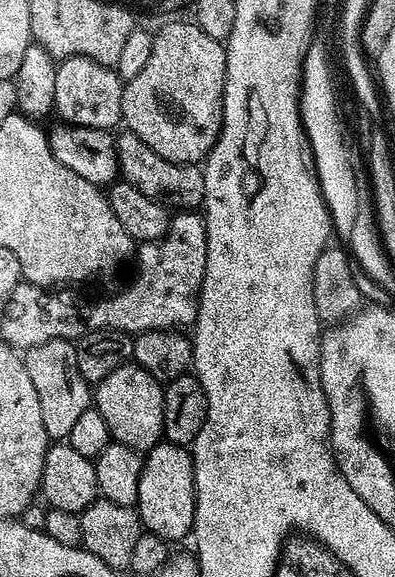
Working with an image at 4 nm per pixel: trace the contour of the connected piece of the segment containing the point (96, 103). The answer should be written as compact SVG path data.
M63 58L57 62L53 108L60 121L71 126L112 131L113 125L122 121L122 100L123 83L116 69L99 64L90 58Z

